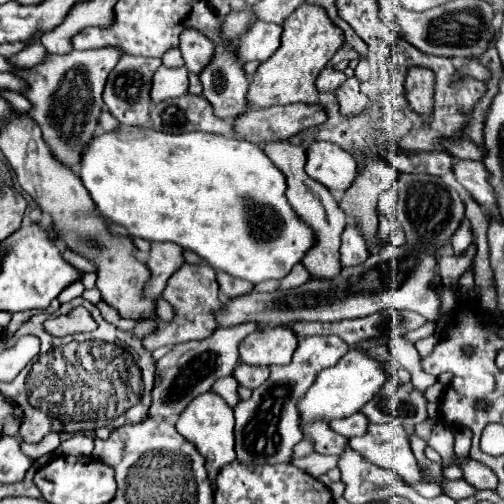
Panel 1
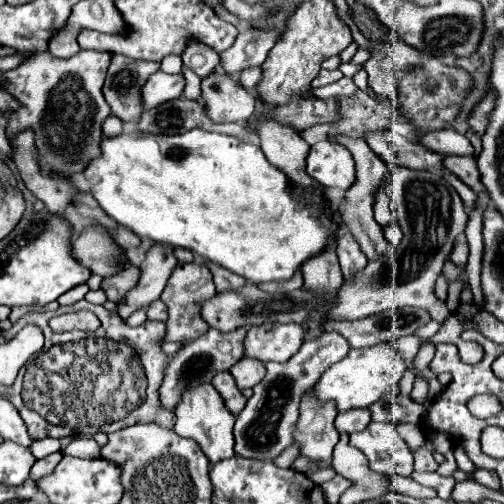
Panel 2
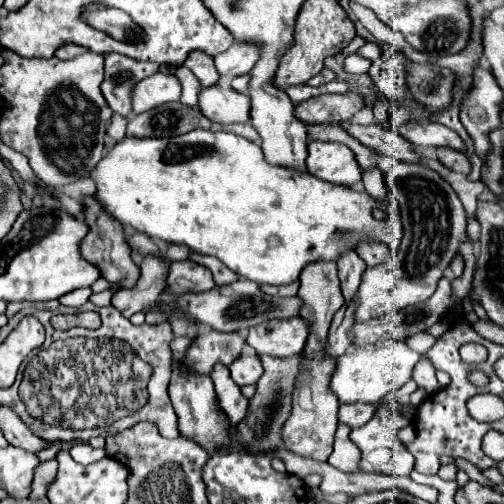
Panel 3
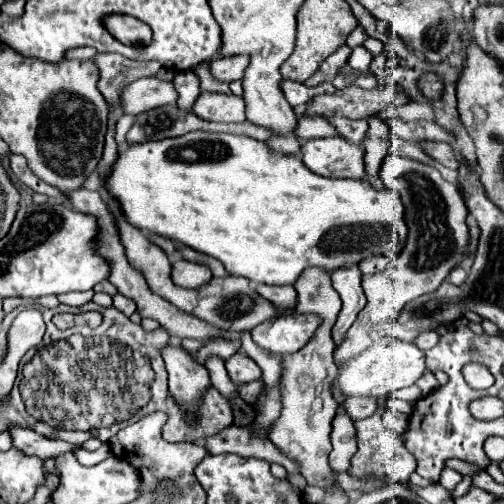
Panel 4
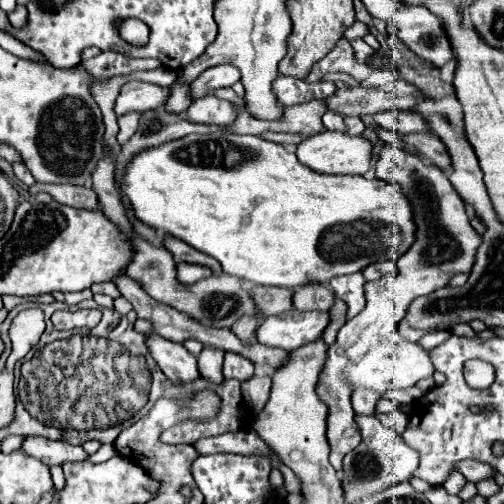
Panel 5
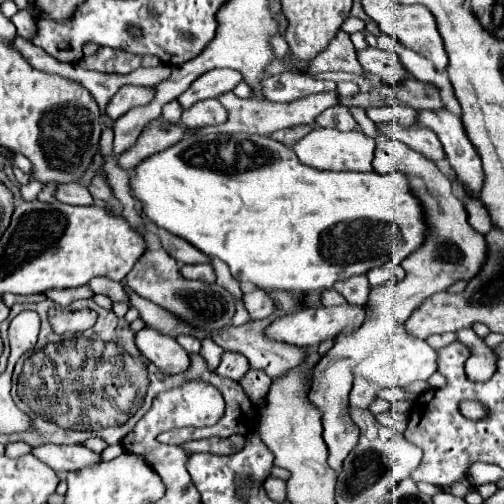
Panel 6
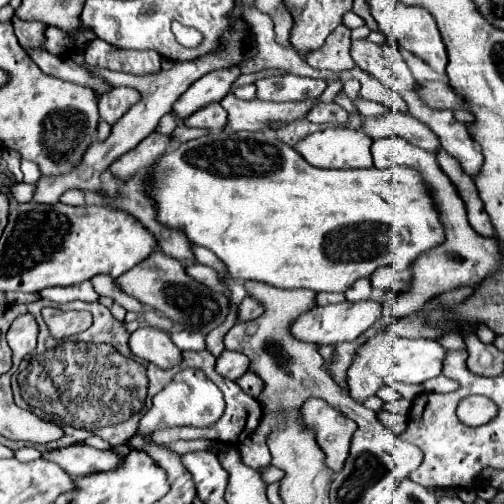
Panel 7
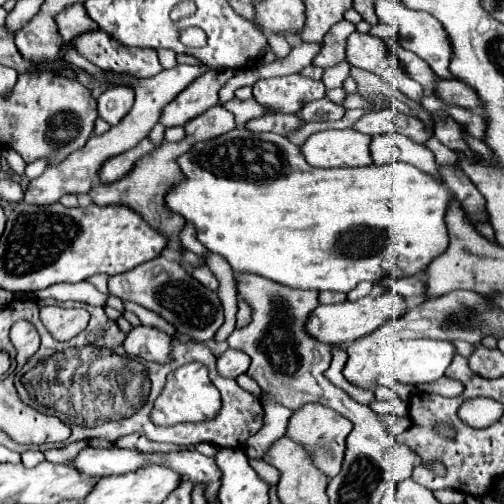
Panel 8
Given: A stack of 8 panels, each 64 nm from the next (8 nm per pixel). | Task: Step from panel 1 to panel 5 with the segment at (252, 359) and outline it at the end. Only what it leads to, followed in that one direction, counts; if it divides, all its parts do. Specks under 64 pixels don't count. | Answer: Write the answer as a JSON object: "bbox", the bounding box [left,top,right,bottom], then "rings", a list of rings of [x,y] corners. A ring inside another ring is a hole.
{"bbox":[256,308,330,352],"rings":[[[292,308],[288,314],[266,318],[256,330],[256,338],[266,346],[292,352],[304,344],[316,342],[324,334],[330,320],[330,312],[298,312]]]}

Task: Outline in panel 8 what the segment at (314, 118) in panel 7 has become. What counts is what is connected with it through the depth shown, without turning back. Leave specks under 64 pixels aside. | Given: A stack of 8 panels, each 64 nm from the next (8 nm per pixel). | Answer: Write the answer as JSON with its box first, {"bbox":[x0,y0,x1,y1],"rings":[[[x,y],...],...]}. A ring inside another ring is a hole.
{"bbox":[298,98,344,122],"rings":[[[320,98],[320,100],[314,100],[312,104],[304,104],[304,108],[298,112],[298,116],[306,122],[338,120],[344,116],[344,108],[340,104],[334,104],[328,98]]]}

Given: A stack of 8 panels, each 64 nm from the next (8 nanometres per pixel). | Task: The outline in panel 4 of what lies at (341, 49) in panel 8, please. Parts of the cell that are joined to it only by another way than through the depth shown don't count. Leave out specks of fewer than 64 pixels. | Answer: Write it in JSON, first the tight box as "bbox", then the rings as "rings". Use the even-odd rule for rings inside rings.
{"bbox":[304,46,352,86],"rings":[[[340,46],[334,54],[330,54],[320,66],[320,70],[318,72],[314,72],[304,84],[308,84],[308,86],[316,86],[316,84],[320,84],[320,82],[326,82],[326,80],[332,80],[332,78],[336,78],[336,74],[338,74],[338,70],[346,64],[346,56],[350,56],[352,54],[352,48],[350,46]]]}

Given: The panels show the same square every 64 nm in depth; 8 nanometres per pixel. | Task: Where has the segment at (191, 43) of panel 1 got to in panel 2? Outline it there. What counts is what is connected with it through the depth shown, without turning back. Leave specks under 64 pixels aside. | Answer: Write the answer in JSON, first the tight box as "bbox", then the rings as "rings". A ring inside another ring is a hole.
{"bbox":[182,42,218,78],"rings":[[[194,42],[194,44],[188,44],[188,48],[184,50],[182,62],[200,78],[208,78],[218,66],[218,54],[212,48],[208,50],[208,46]]]}

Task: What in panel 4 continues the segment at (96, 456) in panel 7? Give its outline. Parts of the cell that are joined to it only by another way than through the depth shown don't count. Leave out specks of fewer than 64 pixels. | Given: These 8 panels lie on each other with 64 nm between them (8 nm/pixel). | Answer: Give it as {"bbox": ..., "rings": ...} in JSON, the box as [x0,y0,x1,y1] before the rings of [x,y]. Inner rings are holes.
{"bbox":[10,428,78,460],"rings":[[[12,428],[10,434],[12,434],[14,446],[18,450],[22,450],[28,456],[38,456],[42,460],[46,460],[46,458],[56,460],[56,456],[62,456],[66,452],[74,454],[78,450],[78,446],[74,446],[74,444],[68,444],[64,440],[52,440],[52,438],[40,436],[36,432],[24,430],[24,428]]]}

